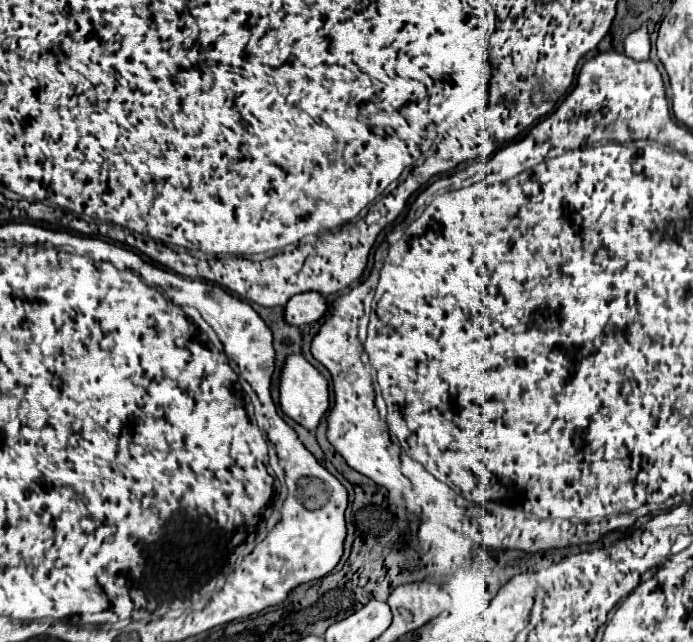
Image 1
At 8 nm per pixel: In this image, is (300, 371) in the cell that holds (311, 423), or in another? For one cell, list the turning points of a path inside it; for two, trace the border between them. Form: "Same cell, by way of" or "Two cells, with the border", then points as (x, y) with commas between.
Same cell, by way of (300, 397)

